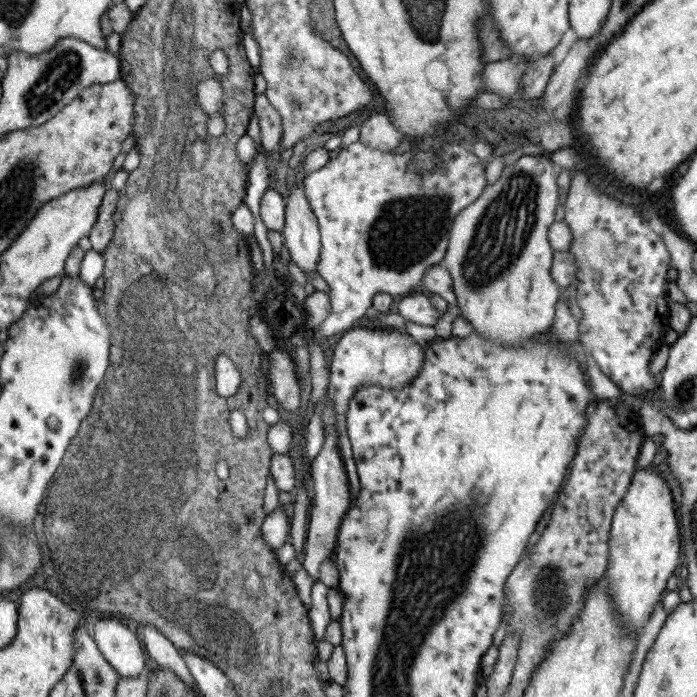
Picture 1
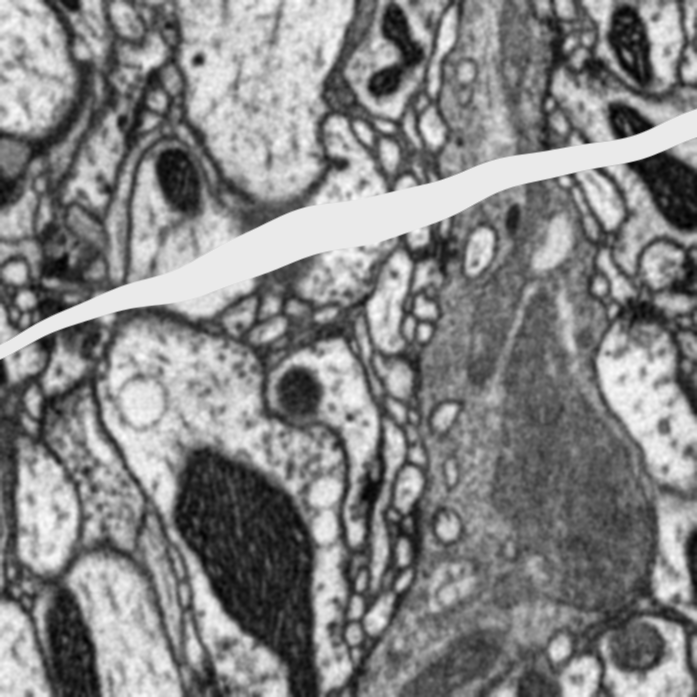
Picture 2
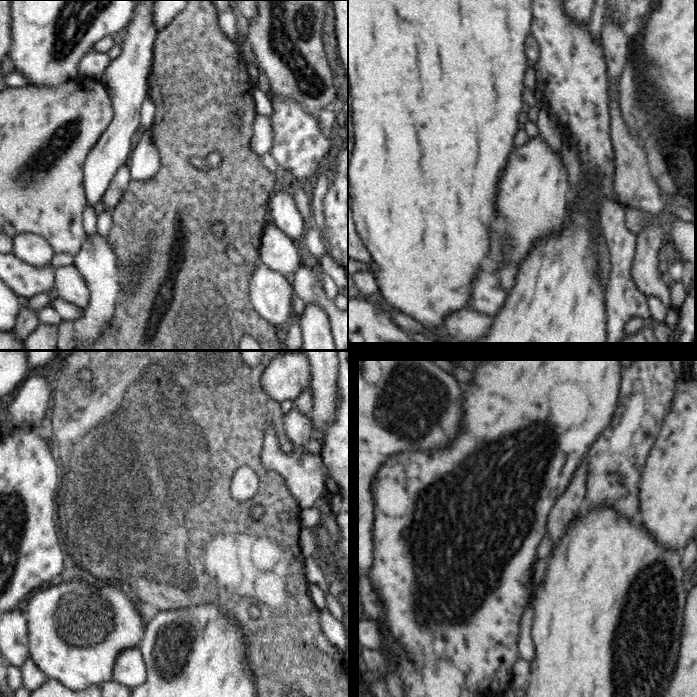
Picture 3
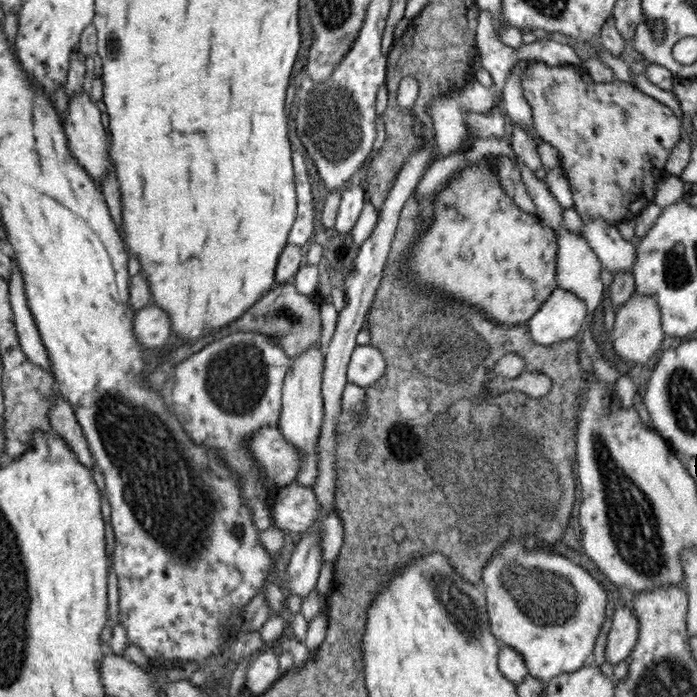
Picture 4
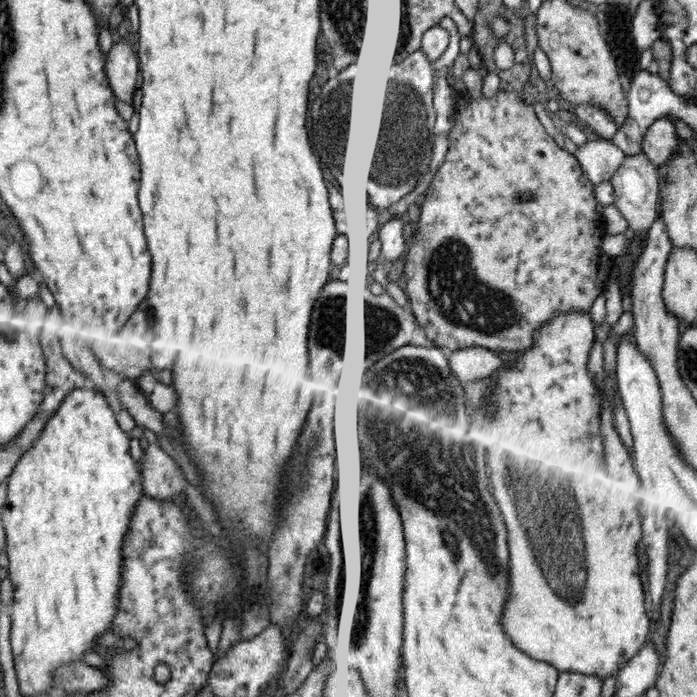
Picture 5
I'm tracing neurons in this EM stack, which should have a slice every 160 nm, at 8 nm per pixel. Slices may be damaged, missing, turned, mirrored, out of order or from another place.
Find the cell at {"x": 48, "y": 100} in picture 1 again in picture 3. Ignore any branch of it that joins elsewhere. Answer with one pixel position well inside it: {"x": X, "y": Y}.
{"x": 58, "y": 15}

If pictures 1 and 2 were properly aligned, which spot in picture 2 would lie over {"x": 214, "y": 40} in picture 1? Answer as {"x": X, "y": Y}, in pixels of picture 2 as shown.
{"x": 478, "y": 26}

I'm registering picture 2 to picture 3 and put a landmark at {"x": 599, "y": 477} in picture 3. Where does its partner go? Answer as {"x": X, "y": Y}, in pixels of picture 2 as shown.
{"x": 109, "y": 471}

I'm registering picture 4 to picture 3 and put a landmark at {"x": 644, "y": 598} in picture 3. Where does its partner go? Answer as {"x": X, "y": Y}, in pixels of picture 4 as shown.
{"x": 5, "y": 562}

